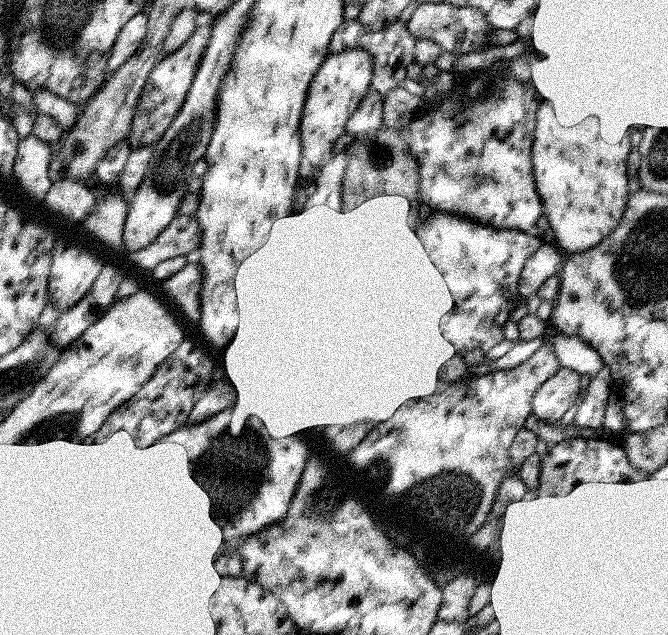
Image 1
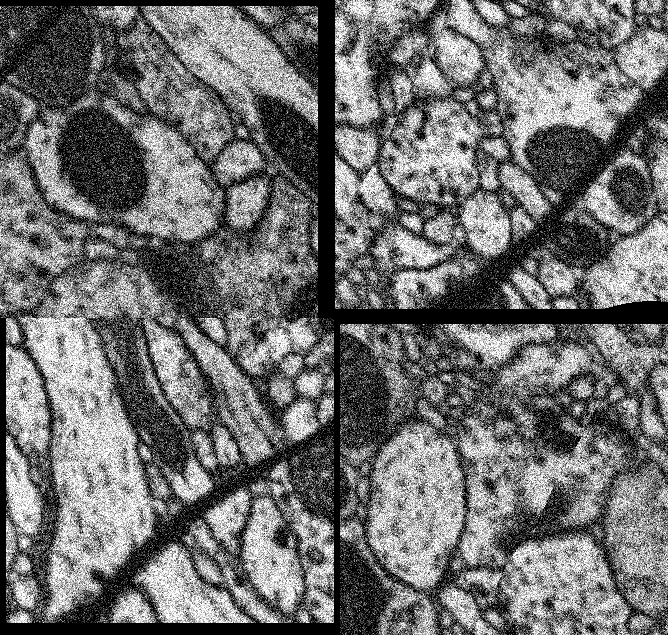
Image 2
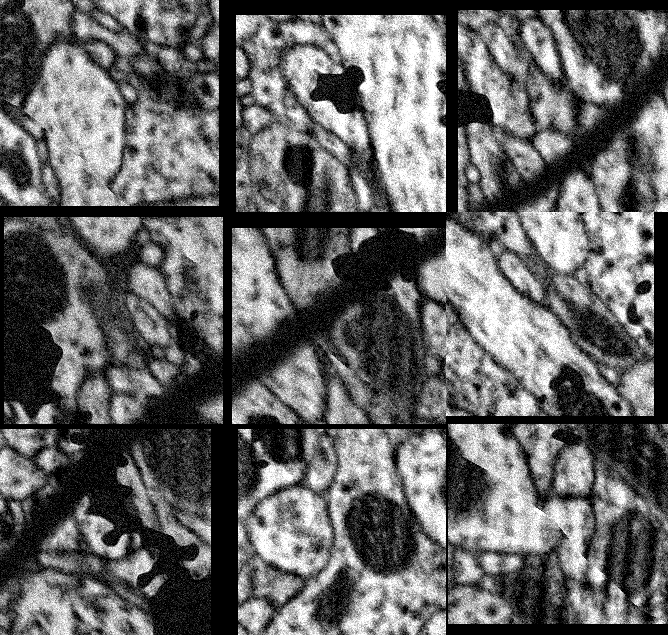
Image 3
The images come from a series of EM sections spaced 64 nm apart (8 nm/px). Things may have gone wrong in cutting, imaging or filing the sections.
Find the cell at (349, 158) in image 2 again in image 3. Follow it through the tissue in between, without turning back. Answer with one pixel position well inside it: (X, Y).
(16, 477)

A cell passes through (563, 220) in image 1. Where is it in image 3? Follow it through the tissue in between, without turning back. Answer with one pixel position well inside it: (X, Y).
(75, 125)

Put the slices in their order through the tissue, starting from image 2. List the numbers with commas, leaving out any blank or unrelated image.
2, 1, 3

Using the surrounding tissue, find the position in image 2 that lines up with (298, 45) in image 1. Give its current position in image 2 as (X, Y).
(47, 332)

